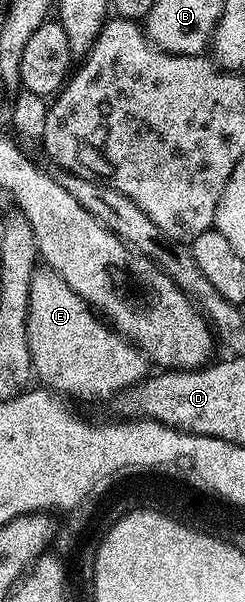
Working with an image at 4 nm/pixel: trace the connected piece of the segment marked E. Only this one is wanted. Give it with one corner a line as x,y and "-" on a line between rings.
47,268
32,272
28,293
28,351
35,377
41,378
47,389
69,394
64,395
69,399
108,398
119,390
136,387
150,374
150,363
144,353
113,330
58,272

